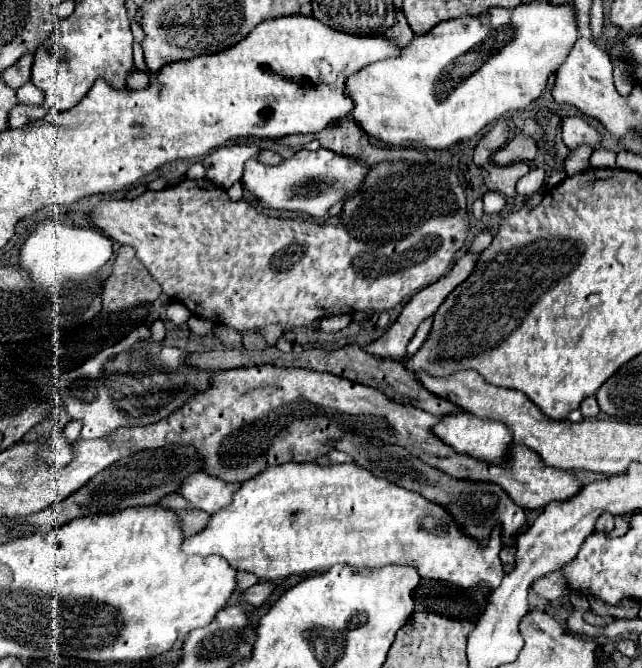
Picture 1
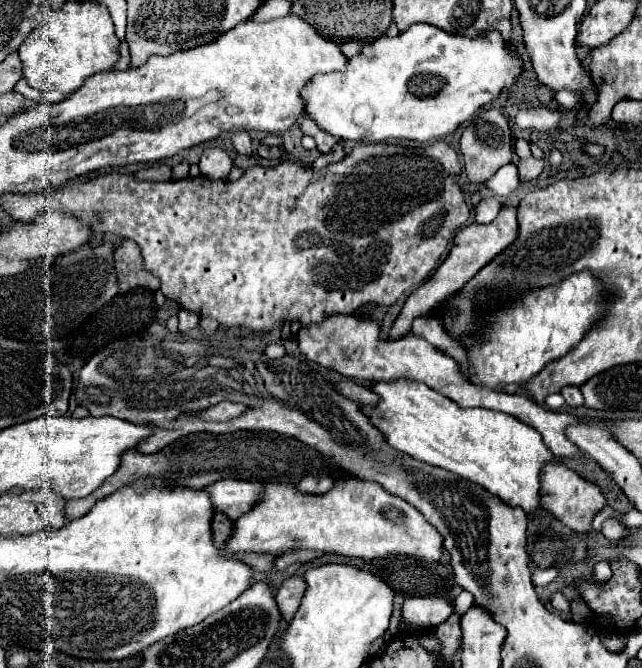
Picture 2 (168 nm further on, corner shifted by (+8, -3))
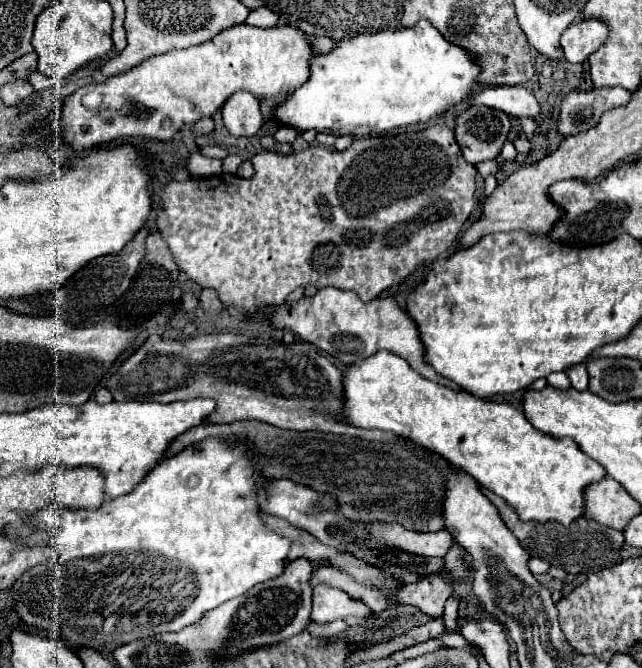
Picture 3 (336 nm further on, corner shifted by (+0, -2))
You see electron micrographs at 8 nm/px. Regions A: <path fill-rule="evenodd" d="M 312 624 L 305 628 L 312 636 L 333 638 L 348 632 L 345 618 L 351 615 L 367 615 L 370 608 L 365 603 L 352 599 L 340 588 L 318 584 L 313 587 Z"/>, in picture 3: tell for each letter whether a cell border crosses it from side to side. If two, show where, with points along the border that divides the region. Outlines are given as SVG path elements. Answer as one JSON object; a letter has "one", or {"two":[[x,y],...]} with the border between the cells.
{"A":{"two":[[343,619],[334,619],[322,624],[312,623]]}}

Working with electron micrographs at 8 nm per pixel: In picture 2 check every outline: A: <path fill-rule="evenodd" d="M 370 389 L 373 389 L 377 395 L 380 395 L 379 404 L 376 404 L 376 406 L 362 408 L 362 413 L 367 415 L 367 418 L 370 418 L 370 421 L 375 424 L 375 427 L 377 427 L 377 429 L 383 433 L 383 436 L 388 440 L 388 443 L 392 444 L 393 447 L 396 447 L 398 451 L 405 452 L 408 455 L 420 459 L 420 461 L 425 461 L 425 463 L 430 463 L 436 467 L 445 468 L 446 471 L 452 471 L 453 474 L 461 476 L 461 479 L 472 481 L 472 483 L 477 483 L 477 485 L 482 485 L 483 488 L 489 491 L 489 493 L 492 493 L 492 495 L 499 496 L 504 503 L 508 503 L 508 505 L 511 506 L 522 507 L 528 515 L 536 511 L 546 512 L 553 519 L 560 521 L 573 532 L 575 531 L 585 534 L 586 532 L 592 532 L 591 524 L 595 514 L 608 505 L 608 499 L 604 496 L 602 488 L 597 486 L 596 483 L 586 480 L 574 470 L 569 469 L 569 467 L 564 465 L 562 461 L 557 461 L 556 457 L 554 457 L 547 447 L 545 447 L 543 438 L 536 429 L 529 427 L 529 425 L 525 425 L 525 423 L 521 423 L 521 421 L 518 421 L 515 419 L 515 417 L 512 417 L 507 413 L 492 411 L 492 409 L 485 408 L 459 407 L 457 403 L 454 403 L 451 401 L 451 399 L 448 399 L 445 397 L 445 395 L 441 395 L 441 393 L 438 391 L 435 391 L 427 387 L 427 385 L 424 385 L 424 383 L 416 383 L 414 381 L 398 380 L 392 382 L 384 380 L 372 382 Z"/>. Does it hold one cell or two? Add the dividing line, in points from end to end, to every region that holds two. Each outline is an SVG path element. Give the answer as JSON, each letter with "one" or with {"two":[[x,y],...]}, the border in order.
{"A":{"two":[[556,461],[548,461],[539,469],[538,496],[540,510]]}}

